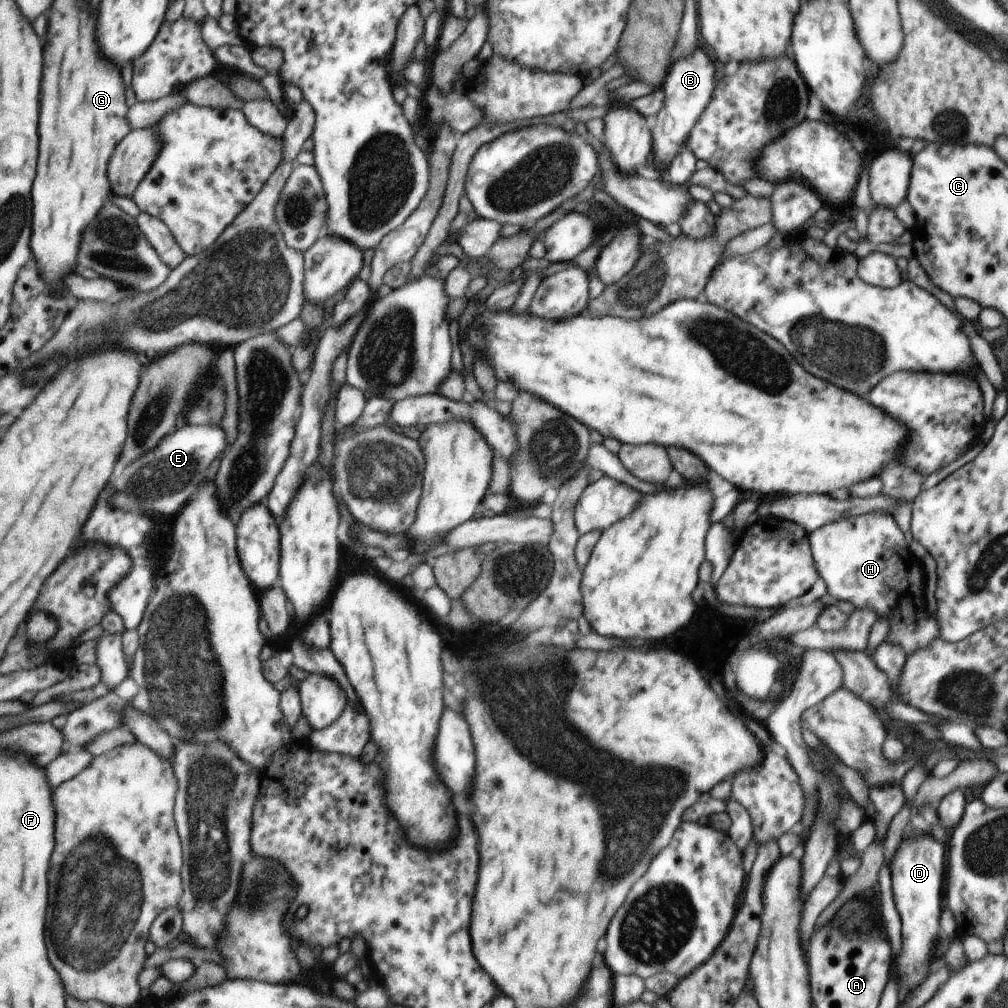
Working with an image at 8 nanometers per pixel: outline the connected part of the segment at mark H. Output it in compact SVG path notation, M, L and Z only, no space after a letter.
M880 511L862 515L839 517L826 522L809 534L812 559L826 584L827 593L835 601L850 602L854 607L867 607L876 612L878 617L889 621L889 630L885 641L897 643L902 651L910 656L920 648L928 647L939 636L939 624L934 616L926 611L924 602L924 572L919 558L912 556L905 545L903 533L889 513Z

